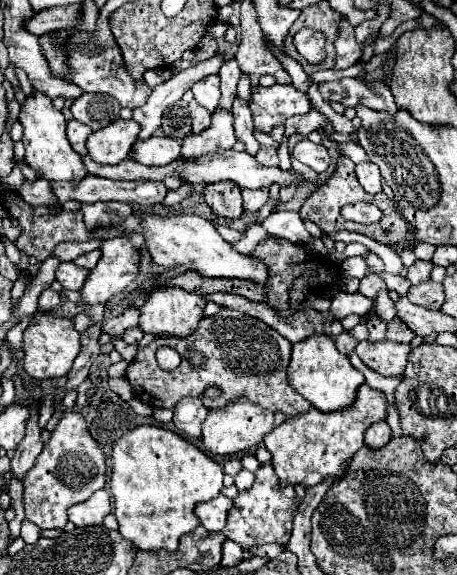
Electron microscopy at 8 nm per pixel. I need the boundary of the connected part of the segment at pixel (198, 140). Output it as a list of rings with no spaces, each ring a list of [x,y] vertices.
[[[215,109],[211,115],[211,125],[205,131],[189,133],[183,139],[181,155],[185,159],[195,159],[217,149],[231,149],[235,143],[237,137],[233,129],[233,113],[229,109]]]

